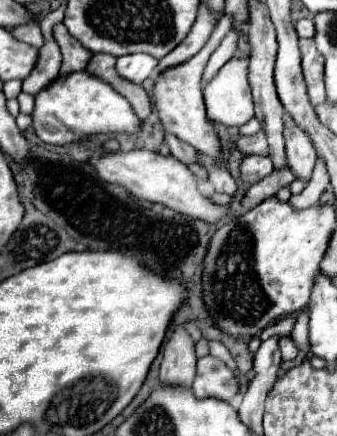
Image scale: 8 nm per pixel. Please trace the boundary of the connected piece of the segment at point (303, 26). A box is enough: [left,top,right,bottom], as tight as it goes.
[294,19,314,37]

